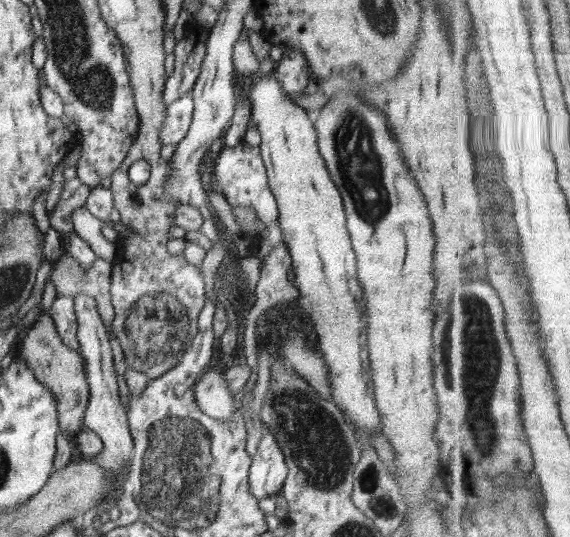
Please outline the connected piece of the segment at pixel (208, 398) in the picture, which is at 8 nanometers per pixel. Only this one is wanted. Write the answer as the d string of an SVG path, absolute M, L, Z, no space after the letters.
M206 370L193 389L199 409L208 416L226 420L238 412L234 407L234 394L230 392L223 374L218 371Z

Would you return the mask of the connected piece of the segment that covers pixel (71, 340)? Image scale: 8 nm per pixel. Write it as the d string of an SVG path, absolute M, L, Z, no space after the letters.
M57 294L52 303L50 314L62 342L71 349L79 351L80 343L77 335L78 321L74 310L73 298Z

